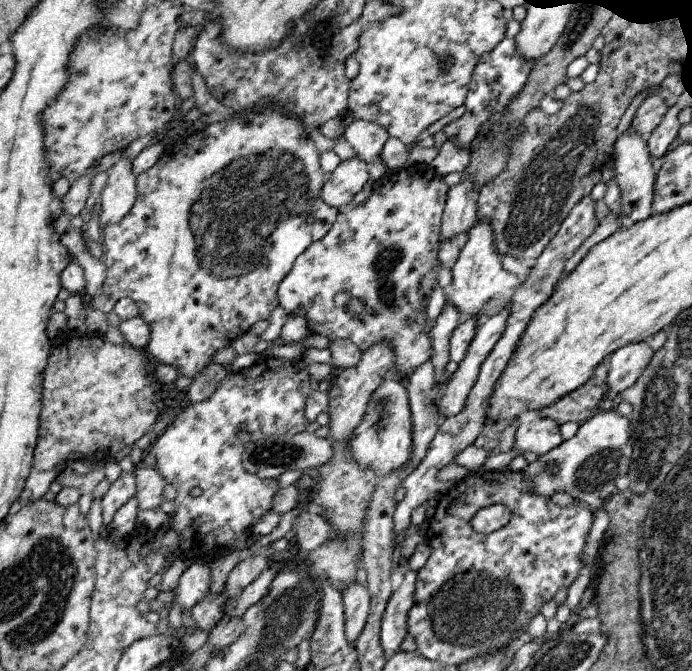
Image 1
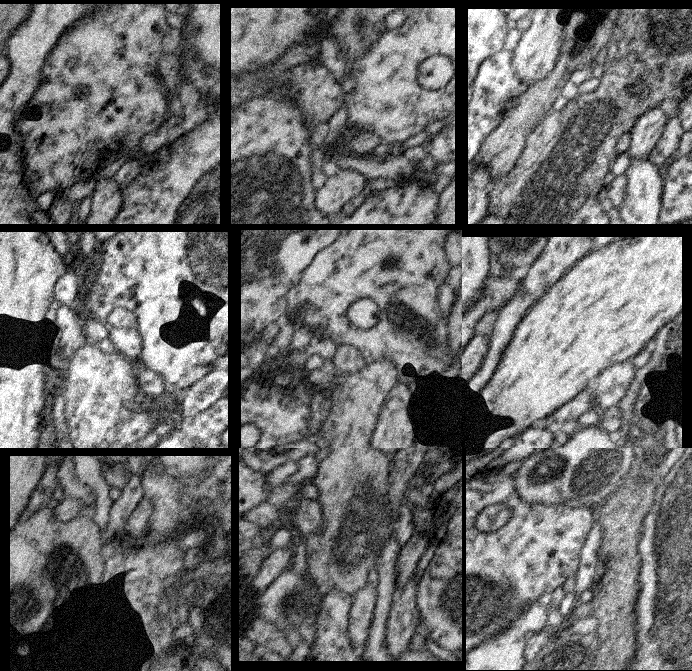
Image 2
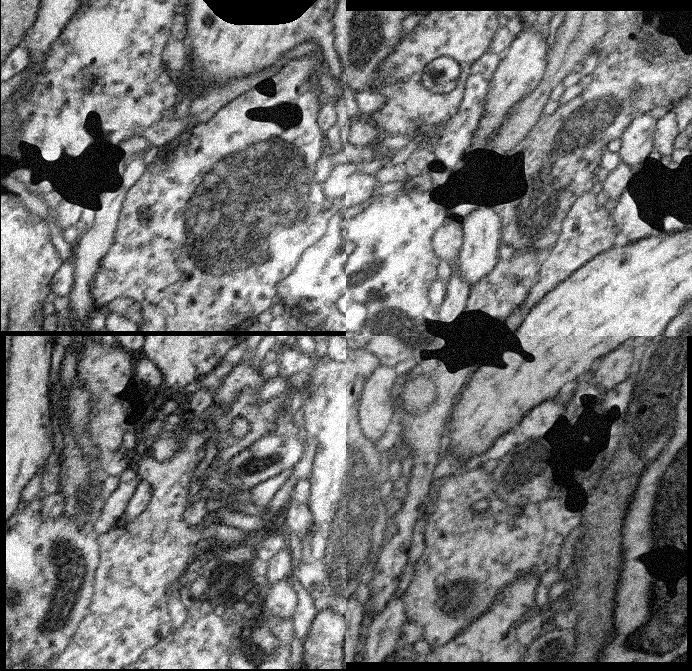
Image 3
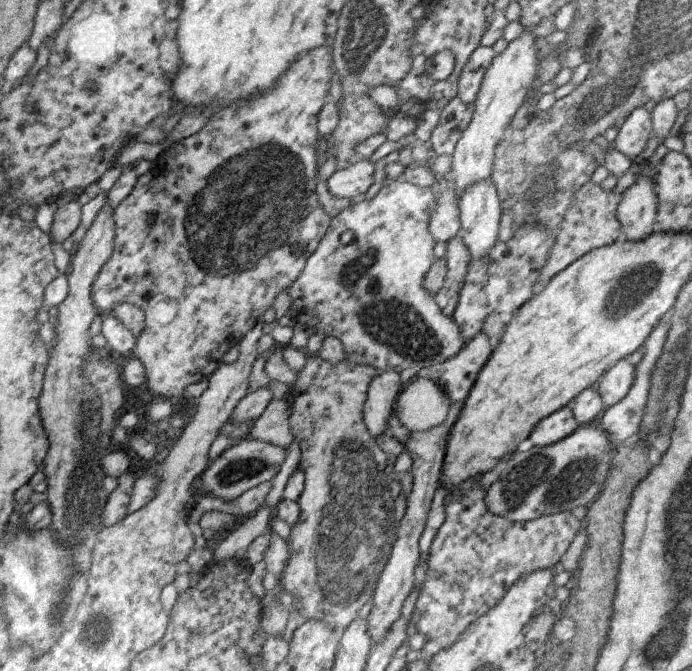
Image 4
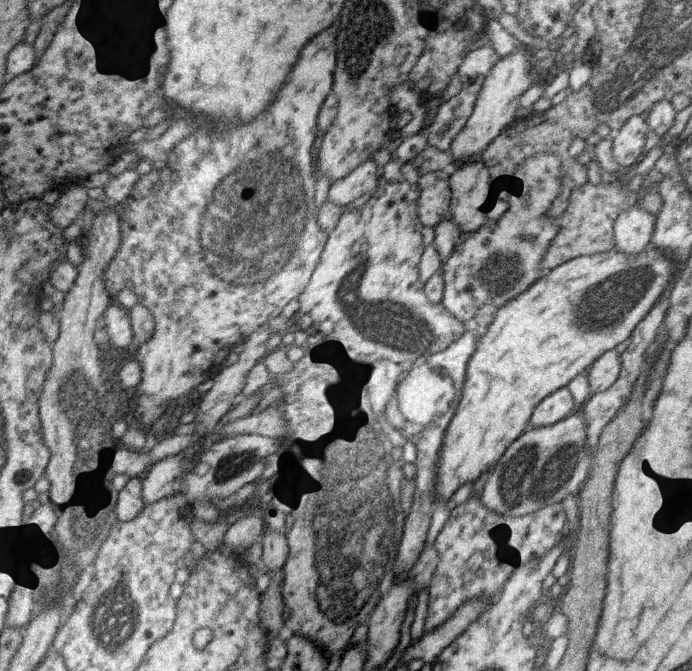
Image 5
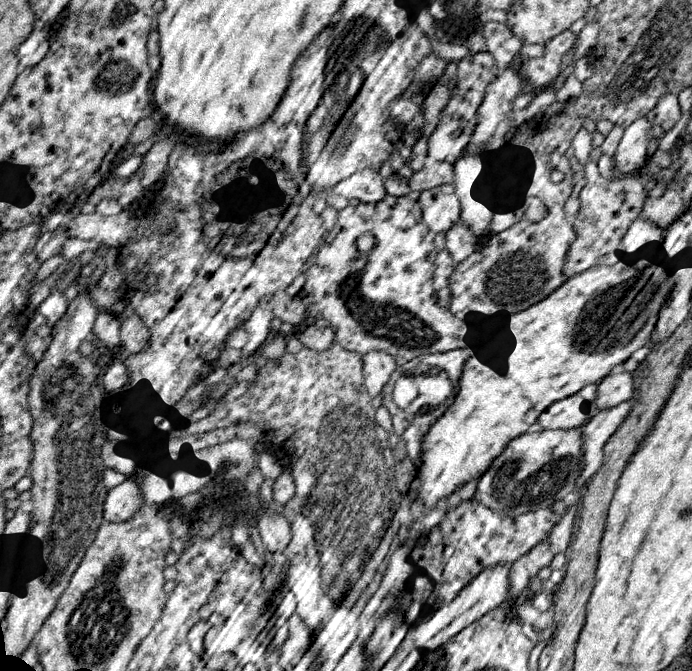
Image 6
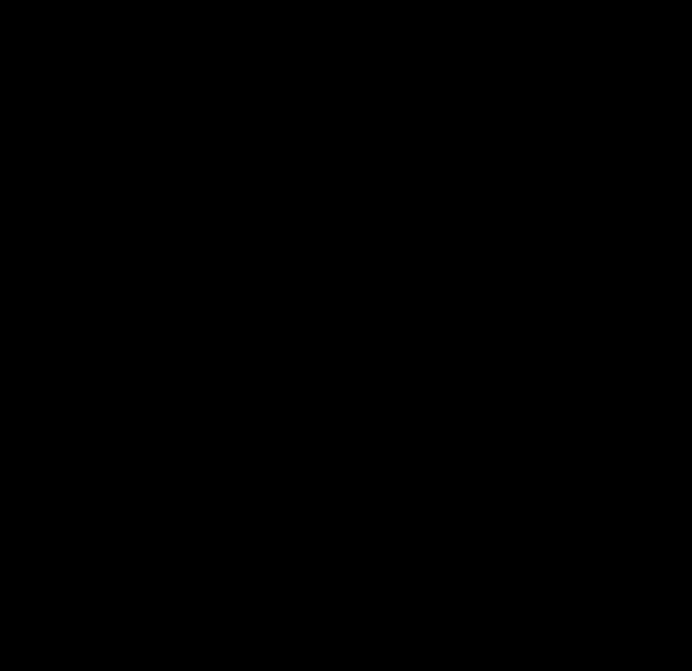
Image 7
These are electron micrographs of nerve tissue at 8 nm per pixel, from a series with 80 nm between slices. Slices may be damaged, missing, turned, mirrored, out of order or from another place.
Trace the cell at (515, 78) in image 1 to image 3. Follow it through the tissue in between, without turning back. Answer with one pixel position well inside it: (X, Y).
(457, 133)

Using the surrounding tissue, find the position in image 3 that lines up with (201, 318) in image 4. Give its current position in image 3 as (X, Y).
(201, 313)

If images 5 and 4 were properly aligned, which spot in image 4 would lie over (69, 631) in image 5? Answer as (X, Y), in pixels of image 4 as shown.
(49, 647)

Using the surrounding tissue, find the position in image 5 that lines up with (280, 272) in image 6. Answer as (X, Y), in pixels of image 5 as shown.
(279, 292)

